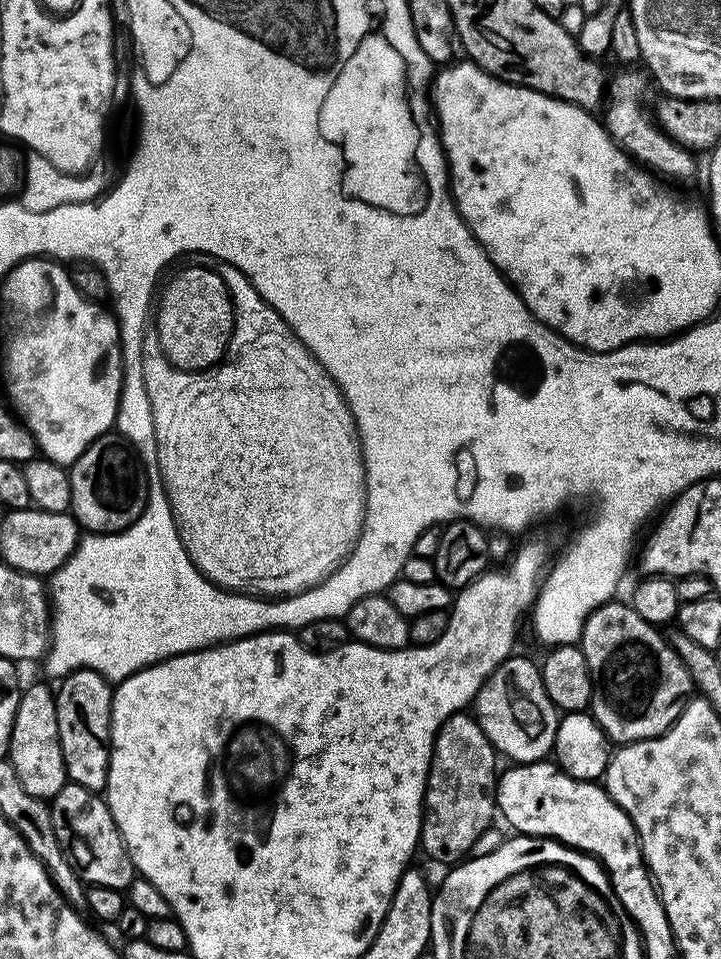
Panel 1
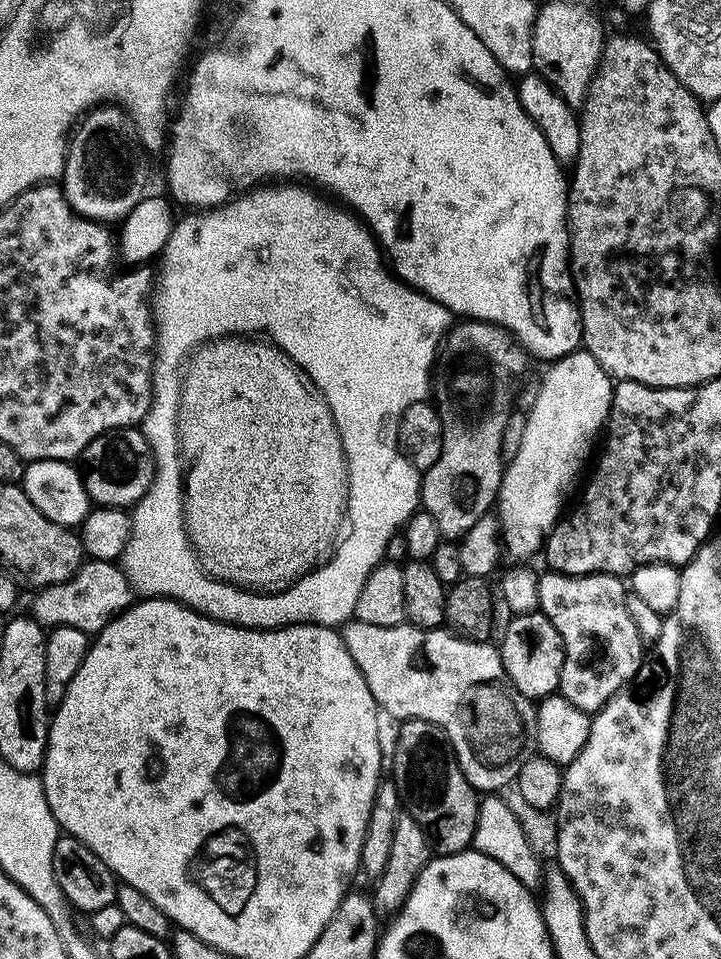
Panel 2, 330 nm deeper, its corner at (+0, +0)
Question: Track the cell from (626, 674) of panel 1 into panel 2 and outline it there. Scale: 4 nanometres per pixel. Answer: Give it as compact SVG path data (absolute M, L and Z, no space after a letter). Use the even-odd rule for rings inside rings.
M551 570L545 573L536 582L536 601L539 611L554 622L554 630L558 630L562 638L564 661L559 695L574 702L574 706L583 712L595 714L631 685L646 659L646 645L634 626L634 618L630 618L630 610L626 610L625 581L619 576L611 576L609 572L591 572L585 576L563 576L561 572Z

